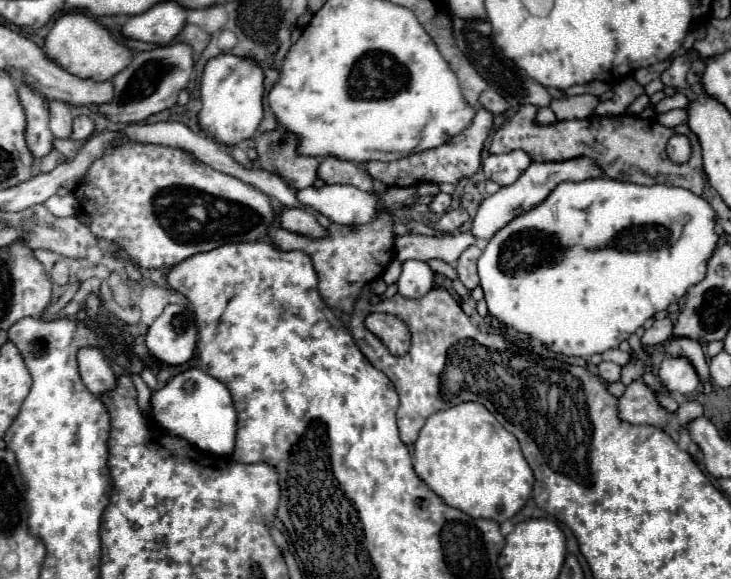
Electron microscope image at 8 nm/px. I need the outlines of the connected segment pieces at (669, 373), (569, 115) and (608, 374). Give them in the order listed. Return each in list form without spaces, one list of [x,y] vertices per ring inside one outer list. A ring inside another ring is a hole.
[[[684,357],[664,359],[658,369],[658,377],[660,377],[662,387],[668,389],[670,393],[688,395],[700,385],[700,379],[694,373],[694,367]]]
[[[576,95],[576,97],[564,97],[564,99],[554,99],[552,109],[558,119],[586,119],[594,113],[594,107],[598,105],[596,95]]]
[[[602,361],[602,363],[598,365],[598,375],[600,375],[600,379],[606,381],[606,383],[618,381],[618,379],[620,379],[620,371],[622,371],[622,367],[620,367],[620,365],[614,365],[614,363],[610,363],[610,361]]]

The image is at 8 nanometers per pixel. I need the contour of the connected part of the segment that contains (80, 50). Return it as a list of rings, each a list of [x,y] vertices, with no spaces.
[[[66,13],[58,17],[50,29],[50,33],[44,39],[44,53],[50,61],[60,65],[64,71],[80,77],[80,79],[92,79],[92,81],[108,81],[114,75],[118,75],[126,65],[130,63],[130,57],[134,57],[132,51],[128,51],[124,45],[116,43],[114,37],[106,27],[100,23],[84,17],[82,13]]]

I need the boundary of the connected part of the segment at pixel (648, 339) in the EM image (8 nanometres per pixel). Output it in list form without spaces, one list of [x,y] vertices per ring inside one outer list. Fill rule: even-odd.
[[[666,317],[666,319],[658,319],[652,323],[650,329],[646,329],[646,333],[642,335],[640,343],[642,347],[654,347],[654,345],[662,345],[666,343],[666,339],[670,339],[670,333],[672,333],[672,321]]]

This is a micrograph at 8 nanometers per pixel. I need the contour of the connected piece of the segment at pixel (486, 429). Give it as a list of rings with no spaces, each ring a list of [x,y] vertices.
[[[474,401],[436,411],[426,419],[414,443],[414,469],[446,505],[498,523],[512,519],[524,507],[534,485],[532,469],[516,437]]]

